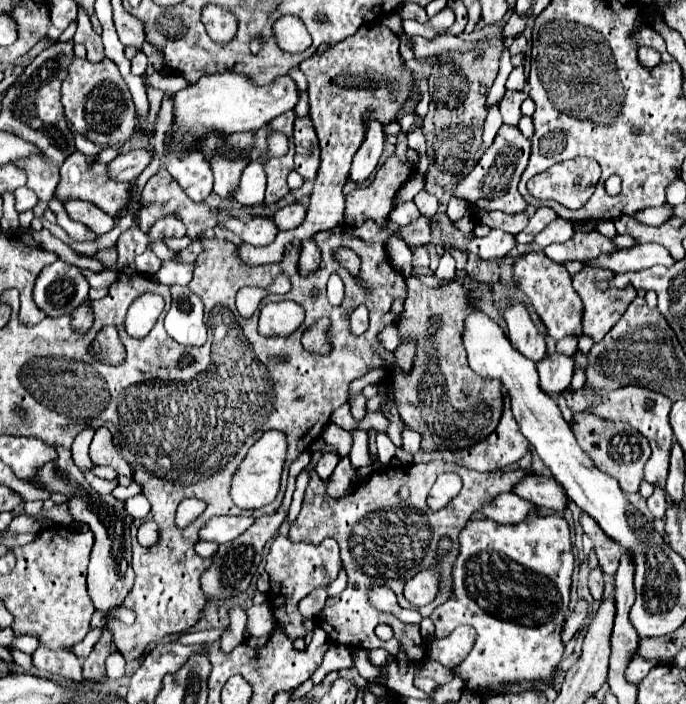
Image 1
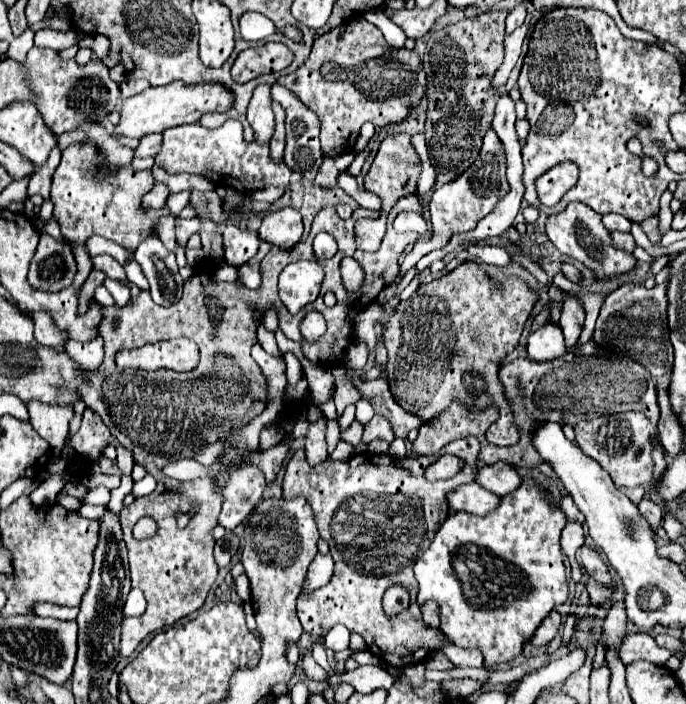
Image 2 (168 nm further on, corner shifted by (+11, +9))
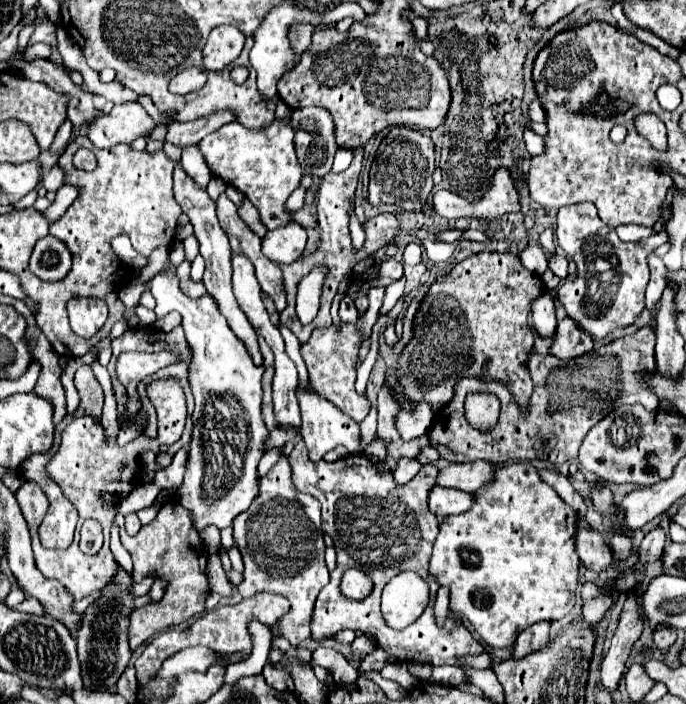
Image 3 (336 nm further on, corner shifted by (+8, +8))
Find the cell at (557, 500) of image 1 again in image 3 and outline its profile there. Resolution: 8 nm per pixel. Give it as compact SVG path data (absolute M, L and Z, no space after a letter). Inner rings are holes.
M486 461L462 463L462 465L448 465L438 471L436 485L438 487L454 487L460 491L472 491L484 485L484 481L492 481L494 467Z

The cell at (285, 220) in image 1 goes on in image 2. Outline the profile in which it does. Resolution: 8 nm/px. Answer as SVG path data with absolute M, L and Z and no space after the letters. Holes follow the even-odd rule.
M281 208L277 212L269 212L263 216L259 236L269 240L275 246L289 248L301 240L303 222L301 212L297 208Z

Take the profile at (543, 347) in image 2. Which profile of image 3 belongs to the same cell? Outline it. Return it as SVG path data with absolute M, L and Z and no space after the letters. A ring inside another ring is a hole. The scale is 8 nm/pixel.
M550 291L542 293L538 299L532 301L532 319L534 329L540 337L550 339L556 331L556 309L554 309L554 295Z

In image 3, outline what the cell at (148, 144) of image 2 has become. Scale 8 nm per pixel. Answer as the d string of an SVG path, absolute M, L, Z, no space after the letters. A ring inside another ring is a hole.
M226 109L226 111L216 111L208 117L200 117L192 123L178 123L174 121L168 129L166 141L176 145L176 147L184 147L184 145L196 145L200 143L206 135L210 135L212 131L220 129L226 123L232 123L236 119L234 111Z

